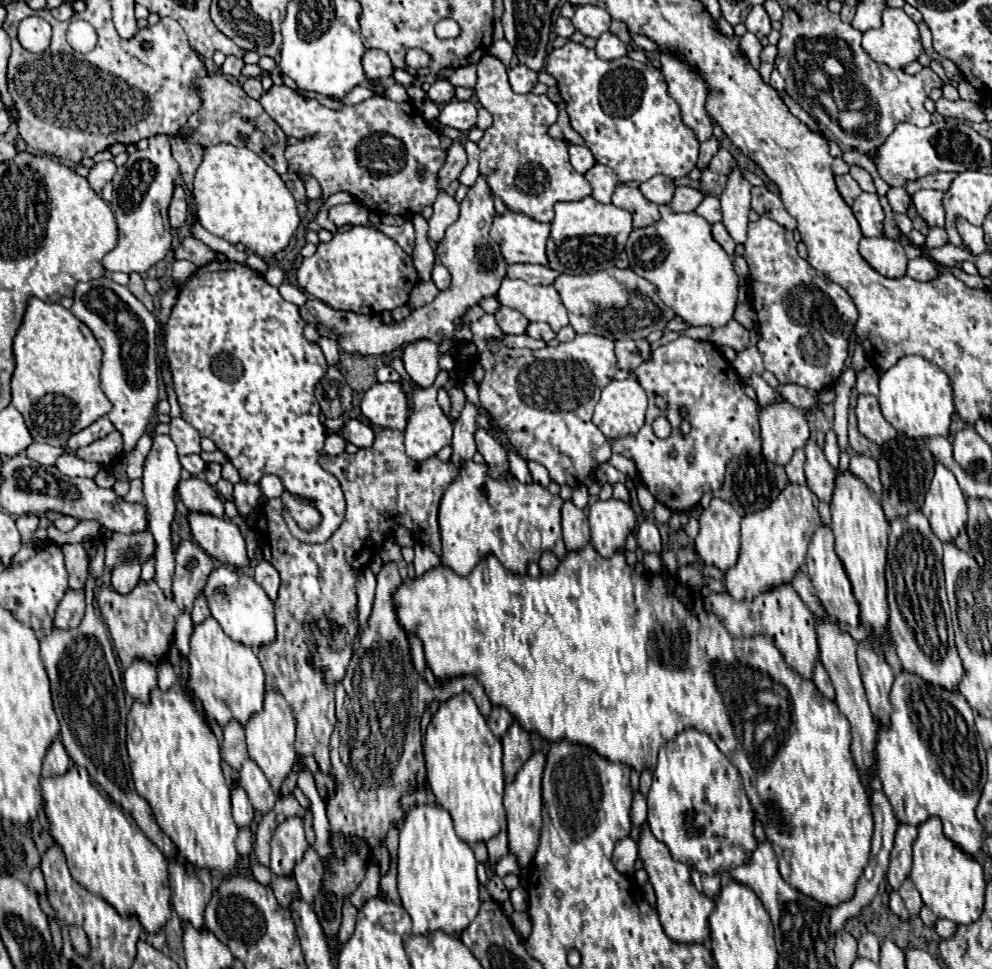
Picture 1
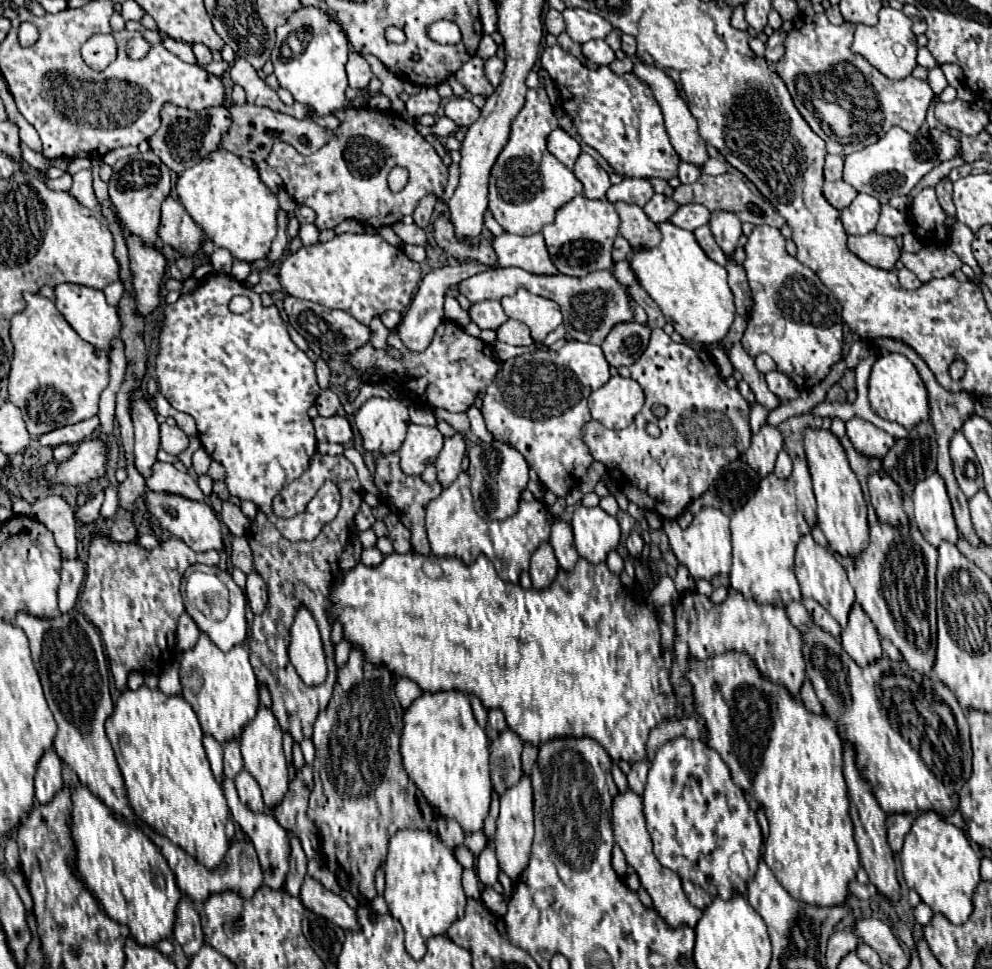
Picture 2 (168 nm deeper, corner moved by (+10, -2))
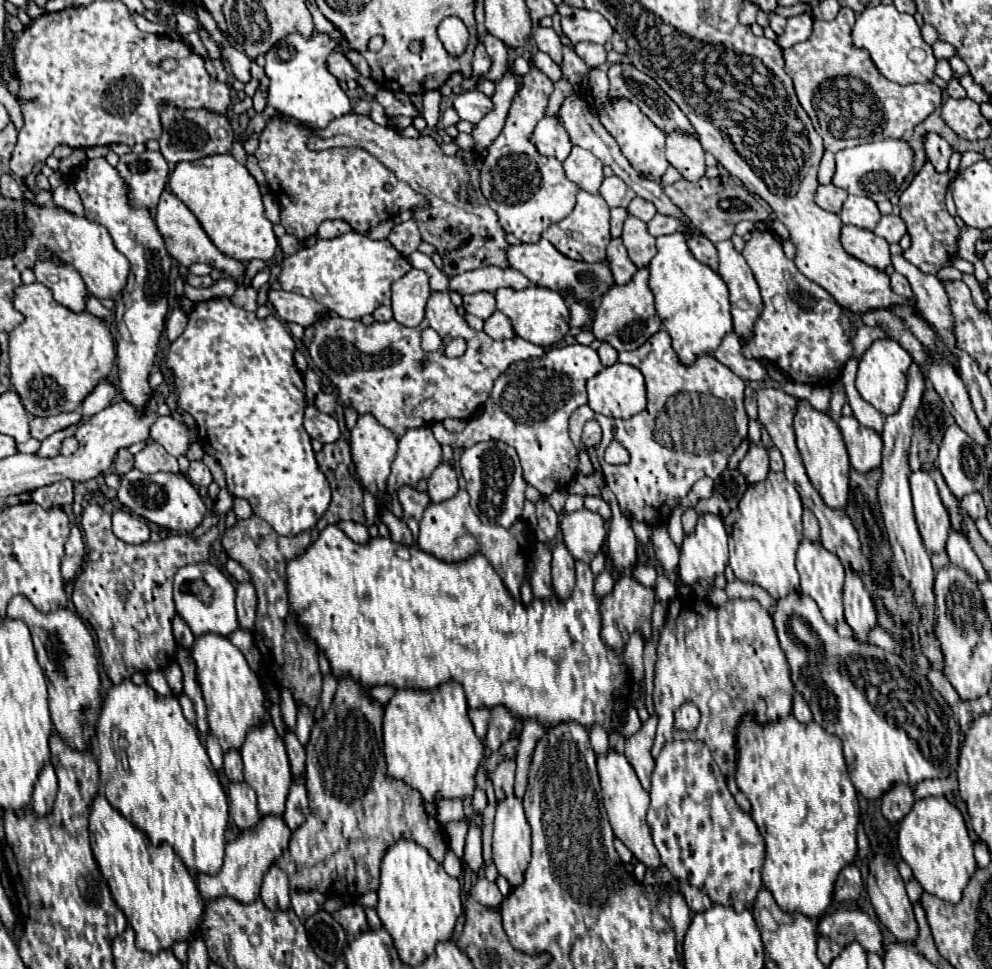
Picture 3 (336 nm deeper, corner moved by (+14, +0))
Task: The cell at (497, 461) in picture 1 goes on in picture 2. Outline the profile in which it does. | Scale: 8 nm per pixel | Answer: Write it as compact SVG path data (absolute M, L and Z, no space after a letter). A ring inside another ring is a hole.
M498 441L498 443L478 443L468 451L470 459L470 489L474 497L474 509L484 521L504 521L518 511L520 495L528 485L528 463L520 451Z

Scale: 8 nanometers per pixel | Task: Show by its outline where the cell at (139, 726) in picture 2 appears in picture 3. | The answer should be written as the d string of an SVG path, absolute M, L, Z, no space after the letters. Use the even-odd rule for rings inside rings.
M124 679L120 685L114 685L100 711L96 725L96 745L94 753L100 767L100 783L104 785L106 799L114 809L118 809L130 823L144 831L152 843L170 843L184 865L194 873L216 875L224 859L224 831L228 825L228 799L218 781L216 771L206 755L204 745L198 739L196 727L186 721L182 715L180 703L174 697L160 697L150 685L134 685L130 679ZM118 737L128 741L128 769L124 769L118 753Z

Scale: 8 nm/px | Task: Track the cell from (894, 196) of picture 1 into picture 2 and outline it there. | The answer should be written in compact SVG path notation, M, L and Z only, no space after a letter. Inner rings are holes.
M882 205L882 213L880 213L880 221L878 221L876 231L880 235L900 237L900 235L906 235L908 231L912 231L912 227L910 227L904 213L900 213L898 209L894 209L890 205Z

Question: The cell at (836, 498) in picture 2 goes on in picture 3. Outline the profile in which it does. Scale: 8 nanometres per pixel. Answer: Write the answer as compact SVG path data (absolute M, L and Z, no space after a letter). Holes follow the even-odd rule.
M800 401L796 417L794 417L794 431L796 431L798 451L802 455L810 483L814 485L814 489L820 493L822 501L830 509L844 511L846 503L848 503L850 461L848 461L846 445L844 445L844 439L842 439L838 425L826 413L820 413L820 411L812 409L806 401Z

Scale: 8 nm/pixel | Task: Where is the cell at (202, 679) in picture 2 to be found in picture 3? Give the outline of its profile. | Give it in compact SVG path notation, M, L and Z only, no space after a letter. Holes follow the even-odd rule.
M200 635L194 639L190 657L196 665L196 681L208 707L208 725L212 735L218 739L222 751L240 749L246 731L266 719L264 693L256 673L248 667L240 649L236 649L228 637L222 635Z

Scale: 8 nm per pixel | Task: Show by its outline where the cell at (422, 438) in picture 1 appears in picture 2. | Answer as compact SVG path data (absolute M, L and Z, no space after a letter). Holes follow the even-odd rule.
M410 423L408 435L398 451L400 465L406 475L422 475L428 463L434 463L442 451L444 437L436 427Z

